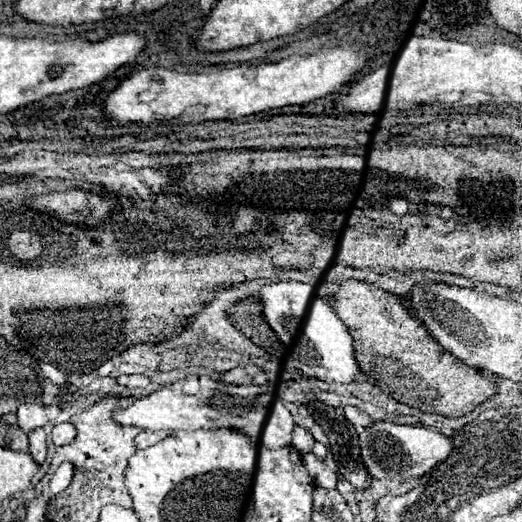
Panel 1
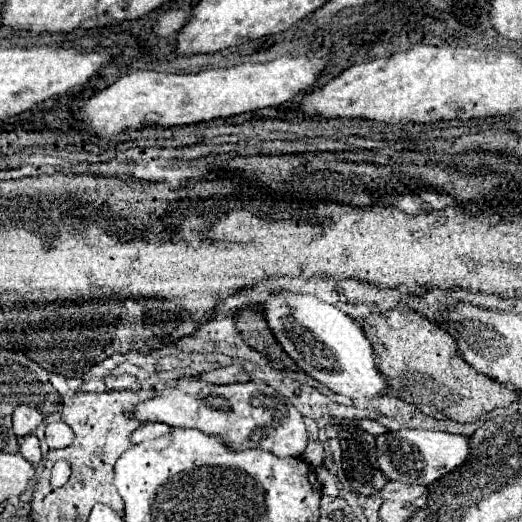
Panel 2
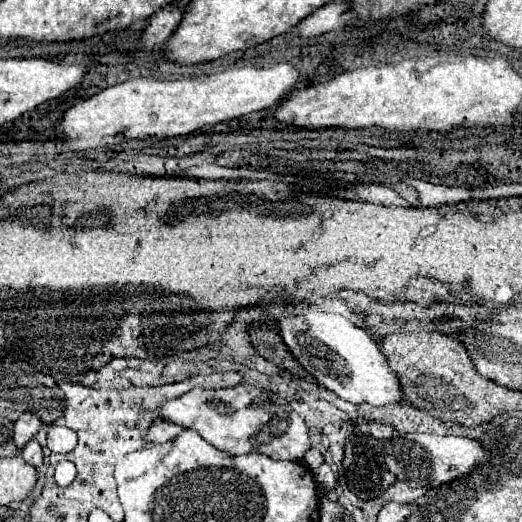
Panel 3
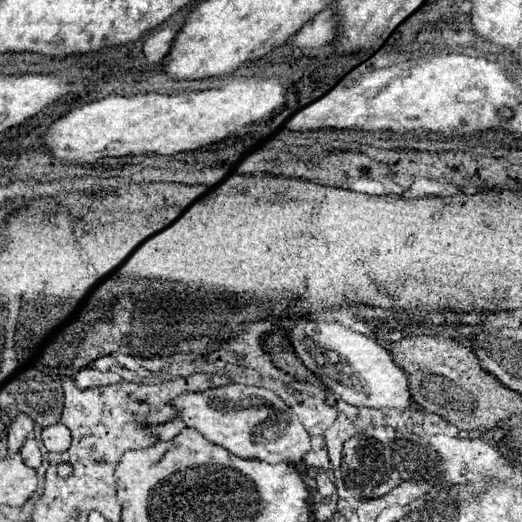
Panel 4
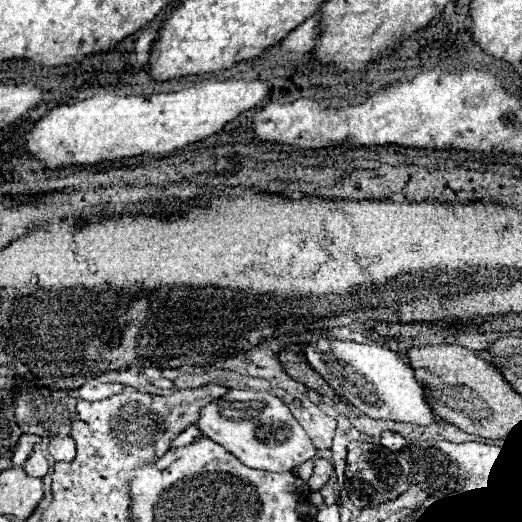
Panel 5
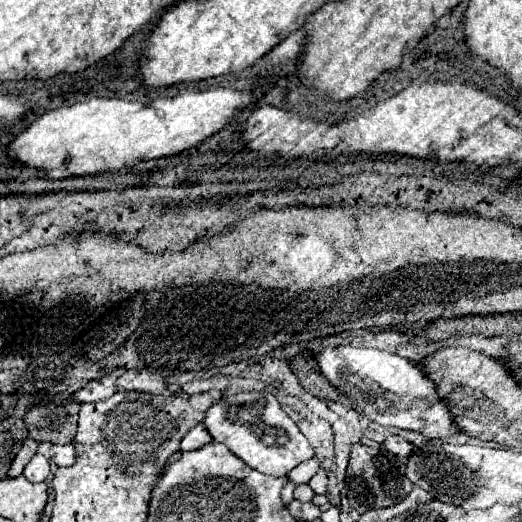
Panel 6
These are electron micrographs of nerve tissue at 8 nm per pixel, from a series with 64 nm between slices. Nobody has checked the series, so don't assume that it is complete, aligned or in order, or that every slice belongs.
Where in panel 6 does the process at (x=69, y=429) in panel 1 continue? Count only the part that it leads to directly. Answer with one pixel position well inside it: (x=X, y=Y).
(x=64, y=455)

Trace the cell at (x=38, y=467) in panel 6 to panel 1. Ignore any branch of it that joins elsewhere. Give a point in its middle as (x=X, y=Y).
(x=37, y=441)

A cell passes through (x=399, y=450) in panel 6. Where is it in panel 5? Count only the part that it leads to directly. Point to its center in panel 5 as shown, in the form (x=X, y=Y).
(x=393, y=441)

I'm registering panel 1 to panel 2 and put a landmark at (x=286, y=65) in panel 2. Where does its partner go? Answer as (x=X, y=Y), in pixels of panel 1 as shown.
(x=298, y=70)

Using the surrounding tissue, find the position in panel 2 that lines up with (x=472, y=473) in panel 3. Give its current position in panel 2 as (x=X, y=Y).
(x=472, y=473)

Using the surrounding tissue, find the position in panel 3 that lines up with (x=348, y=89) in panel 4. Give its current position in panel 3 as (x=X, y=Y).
(x=353, y=94)

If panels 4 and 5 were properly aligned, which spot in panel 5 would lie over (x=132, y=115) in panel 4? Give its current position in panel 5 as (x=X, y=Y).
(x=126, y=109)

